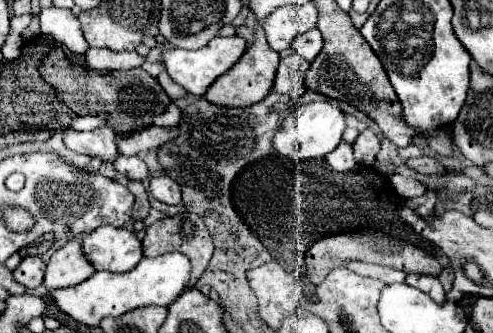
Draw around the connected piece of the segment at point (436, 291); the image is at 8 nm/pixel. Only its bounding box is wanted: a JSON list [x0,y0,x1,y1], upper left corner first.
[407,274,445,302]

